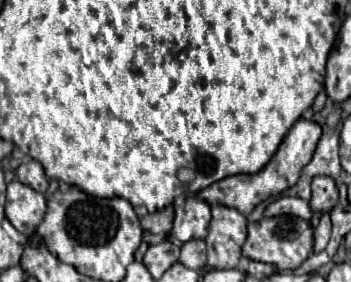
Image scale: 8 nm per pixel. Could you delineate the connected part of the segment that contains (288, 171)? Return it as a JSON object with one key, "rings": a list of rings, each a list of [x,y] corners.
{"rings":[[[299,119],[291,127],[291,131],[283,139],[283,143],[279,145],[279,149],[273,155],[273,159],[259,173],[255,173],[255,175],[231,175],[231,177],[225,177],[225,179],[213,183],[211,187],[207,187],[205,191],[201,191],[199,197],[205,199],[209,205],[221,203],[225,207],[237,209],[243,215],[249,215],[259,203],[263,203],[269,197],[281,195],[283,191],[291,189],[299,181],[303,167],[313,159],[313,153],[317,149],[321,133],[323,133],[323,129],[321,129],[319,123],[309,121],[309,119]]]}

